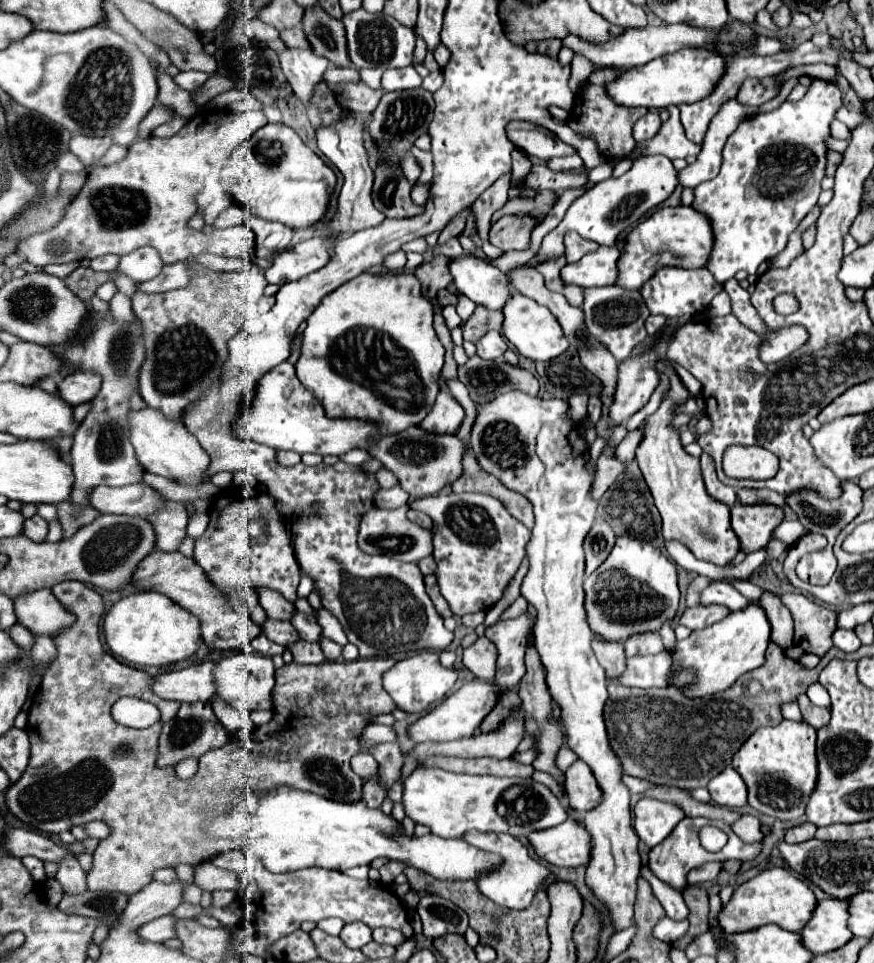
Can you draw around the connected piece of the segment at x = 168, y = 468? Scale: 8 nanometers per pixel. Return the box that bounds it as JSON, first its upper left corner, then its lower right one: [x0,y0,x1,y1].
[129,407,209,485]

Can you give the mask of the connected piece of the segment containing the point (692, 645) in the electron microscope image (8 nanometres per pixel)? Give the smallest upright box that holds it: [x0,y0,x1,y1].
[673,603,771,697]

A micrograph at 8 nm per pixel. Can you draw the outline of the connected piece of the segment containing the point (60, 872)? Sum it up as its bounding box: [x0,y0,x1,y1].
[55,857,87,895]

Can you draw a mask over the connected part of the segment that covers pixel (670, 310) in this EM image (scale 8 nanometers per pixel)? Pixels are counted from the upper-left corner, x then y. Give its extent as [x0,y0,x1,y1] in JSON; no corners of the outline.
[641,267,721,317]

